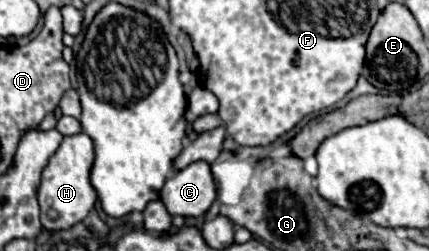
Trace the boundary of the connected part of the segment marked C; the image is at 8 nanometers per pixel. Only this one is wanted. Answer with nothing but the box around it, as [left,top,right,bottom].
[161,162,215,216]

